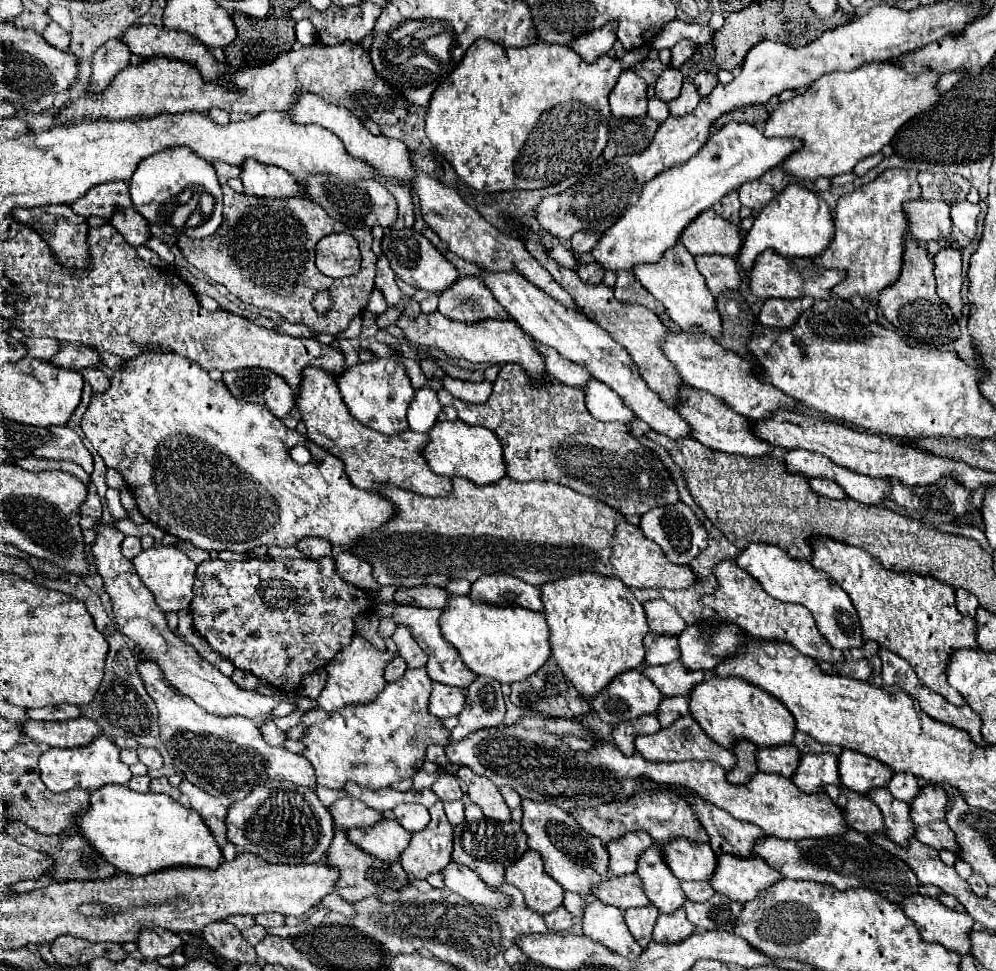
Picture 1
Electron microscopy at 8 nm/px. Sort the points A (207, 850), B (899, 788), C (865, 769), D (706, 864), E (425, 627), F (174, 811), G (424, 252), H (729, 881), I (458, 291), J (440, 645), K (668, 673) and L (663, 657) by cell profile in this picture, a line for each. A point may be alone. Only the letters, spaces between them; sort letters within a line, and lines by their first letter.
A F
B
C
D
E J
G
H
I
K
L

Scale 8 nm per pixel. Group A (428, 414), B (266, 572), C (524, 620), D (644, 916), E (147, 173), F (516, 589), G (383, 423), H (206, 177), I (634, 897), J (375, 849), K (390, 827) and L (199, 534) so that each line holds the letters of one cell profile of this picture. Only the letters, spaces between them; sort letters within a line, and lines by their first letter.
A
B
C
D
E H
F
G
I
J K
L

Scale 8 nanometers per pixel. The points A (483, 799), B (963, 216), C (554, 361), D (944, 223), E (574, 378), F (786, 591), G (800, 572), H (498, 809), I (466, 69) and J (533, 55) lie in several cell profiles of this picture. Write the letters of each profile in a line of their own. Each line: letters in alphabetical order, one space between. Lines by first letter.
A H
B
C E
D
F G
I J

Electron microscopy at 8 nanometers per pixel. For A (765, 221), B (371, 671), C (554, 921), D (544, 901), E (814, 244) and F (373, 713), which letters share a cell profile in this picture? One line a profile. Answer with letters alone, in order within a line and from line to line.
A E
B
C
D
F

